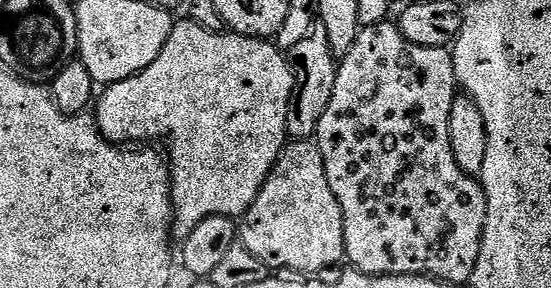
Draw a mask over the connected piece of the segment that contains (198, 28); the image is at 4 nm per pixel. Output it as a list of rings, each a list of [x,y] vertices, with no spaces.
[[[182,17],[182,19],[178,18],[176,22],[174,22],[173,28],[171,29],[171,37],[167,37],[167,45],[163,45],[163,53],[159,53],[159,57],[155,57],[155,61],[151,61],[151,65],[147,65],[147,69],[143,69],[139,73],[135,73],[131,77],[127,77],[118,83],[108,84],[108,86],[106,86],[102,91],[105,92],[103,92],[102,95],[100,92],[99,98],[95,103],[95,118],[99,125],[99,129],[101,130],[101,135],[109,143],[115,143],[118,145],[141,145],[146,141],[153,141],[149,139],[169,139],[167,162],[169,164],[169,179],[173,183],[173,230],[171,235],[172,238],[177,241],[185,240],[186,237],[193,232],[195,225],[199,225],[199,221],[207,221],[207,217],[222,215],[228,219],[233,219],[234,217],[244,216],[245,212],[248,211],[251,204],[255,201],[257,194],[259,194],[263,189],[263,185],[267,181],[267,177],[273,172],[273,167],[277,164],[277,158],[280,157],[281,151],[287,142],[287,109],[289,108],[289,102],[291,101],[291,93],[293,92],[293,78],[291,77],[291,69],[289,68],[289,61],[286,52],[280,51],[276,42],[267,39],[252,39],[246,35],[234,35],[232,33],[222,33],[220,31],[205,31],[203,29],[203,25],[199,25],[194,21],[194,19],[188,17]]]

